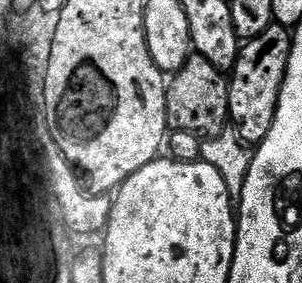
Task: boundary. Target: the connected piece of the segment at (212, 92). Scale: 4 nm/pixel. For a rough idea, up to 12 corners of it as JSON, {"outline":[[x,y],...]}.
{"outline":[[191,53],[169,79],[174,130],[210,136],[227,125],[228,78]]}

